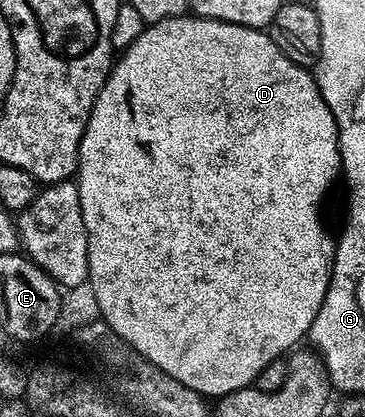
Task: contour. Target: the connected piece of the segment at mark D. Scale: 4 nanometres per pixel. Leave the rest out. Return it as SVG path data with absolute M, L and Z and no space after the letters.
M196 16L168 18L162 22L146 25L144 32L114 61L113 68L109 72L109 79L103 84L103 88L91 108L87 128L83 132L83 140L79 144L75 181L79 192L79 208L83 212L83 224L87 228L87 236L89 237L87 240L87 260L89 261L87 283L94 292L100 317L124 342L131 344L131 348L135 348L135 352L143 355L148 362L155 364L163 372L167 372L167 376L175 376L175 380L187 384L187 388L191 388L203 396L234 394L236 390L246 389L256 379L257 374L263 372L263 368L267 368L267 364L276 362L282 356L288 355L300 343L297 341L308 335L315 316L319 316L319 308L327 296L335 253L334 235L329 235L325 231L324 224L321 223L321 201L324 200L329 185L336 178L338 181L341 173L341 148L337 145L337 121L331 108L327 108L327 104L319 92L316 77L306 67L287 60L287 56L283 56L283 52L279 52L279 48L270 40L265 30L252 30L239 24Z

